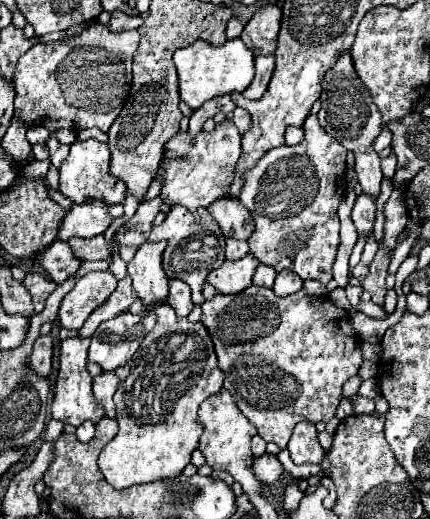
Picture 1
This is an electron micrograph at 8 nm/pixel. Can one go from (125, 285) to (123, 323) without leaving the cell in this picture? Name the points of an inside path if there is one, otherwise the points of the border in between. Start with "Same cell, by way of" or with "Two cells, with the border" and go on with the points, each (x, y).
Two cells, with the border (91, 337), (94, 335), (95, 329), (102, 322), (115, 318), (118, 314), (124, 313), (126, 311)

